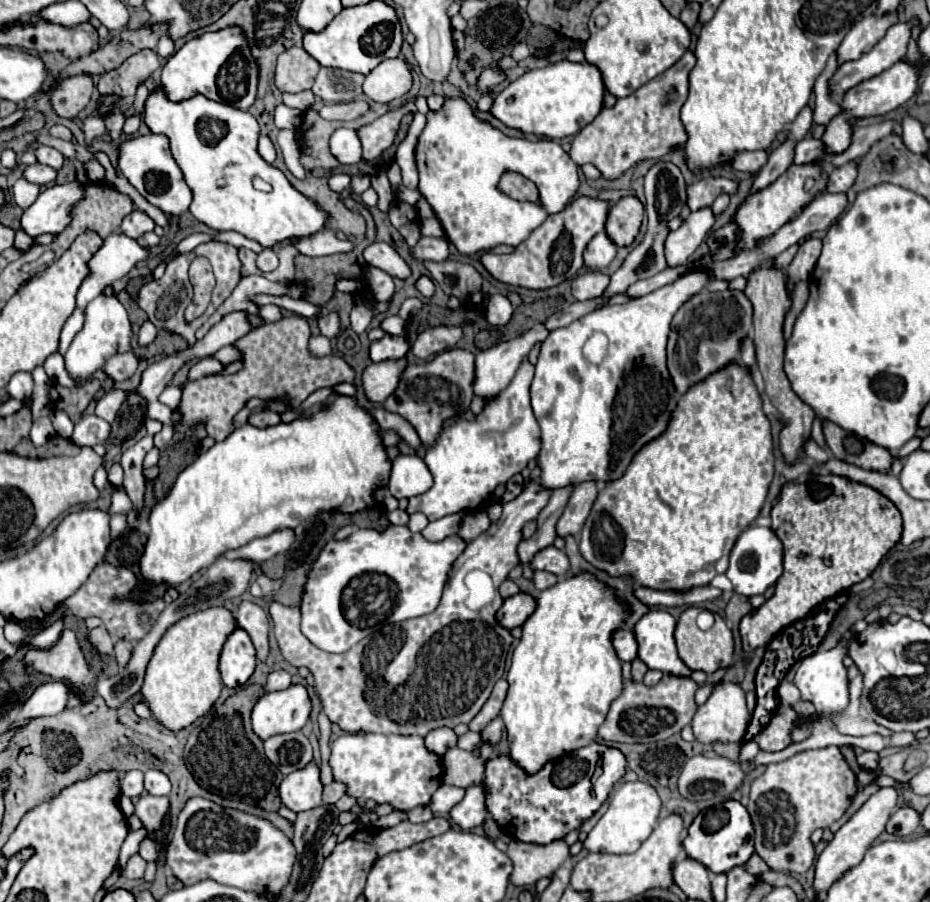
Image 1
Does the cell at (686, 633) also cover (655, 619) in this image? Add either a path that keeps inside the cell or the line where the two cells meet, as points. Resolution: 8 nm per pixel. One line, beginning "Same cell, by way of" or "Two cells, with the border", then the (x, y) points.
Two cells, with the border (677, 617), (677, 625), (676, 630), (674, 631), (674, 639), (679, 653), (679, 658), (681, 658), (681, 660), (683, 660), (683, 662), (692, 671)

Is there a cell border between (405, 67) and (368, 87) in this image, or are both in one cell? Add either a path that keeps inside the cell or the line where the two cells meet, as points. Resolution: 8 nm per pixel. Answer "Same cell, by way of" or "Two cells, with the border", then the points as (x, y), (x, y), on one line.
Same cell, by way of (386, 78)

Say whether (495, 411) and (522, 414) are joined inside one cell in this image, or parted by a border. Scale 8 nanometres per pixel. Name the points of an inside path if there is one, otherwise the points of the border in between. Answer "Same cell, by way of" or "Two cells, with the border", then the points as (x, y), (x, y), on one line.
Same cell, by way of (508, 420)

